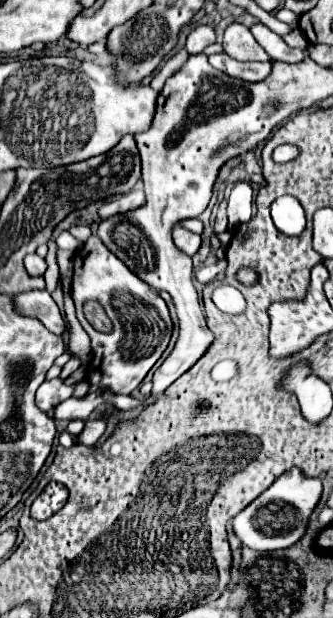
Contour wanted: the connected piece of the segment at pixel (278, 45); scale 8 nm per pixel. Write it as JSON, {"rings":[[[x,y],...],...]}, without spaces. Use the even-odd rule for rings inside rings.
{"rings":[[[270,29],[264,31],[264,47],[268,51],[268,55],[272,57],[272,61],[282,61],[282,63],[298,63],[304,59],[304,51],[302,49],[292,49],[284,43],[284,39],[276,33],[272,33]]]}

